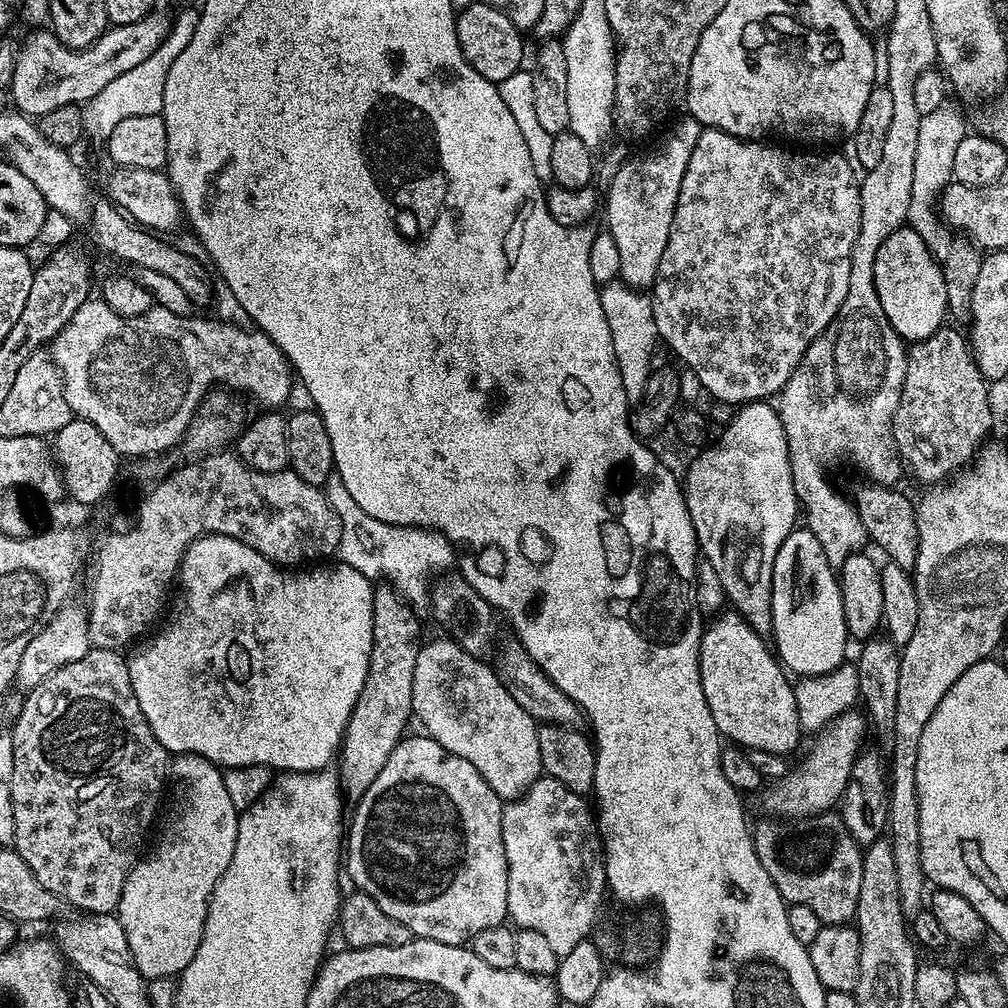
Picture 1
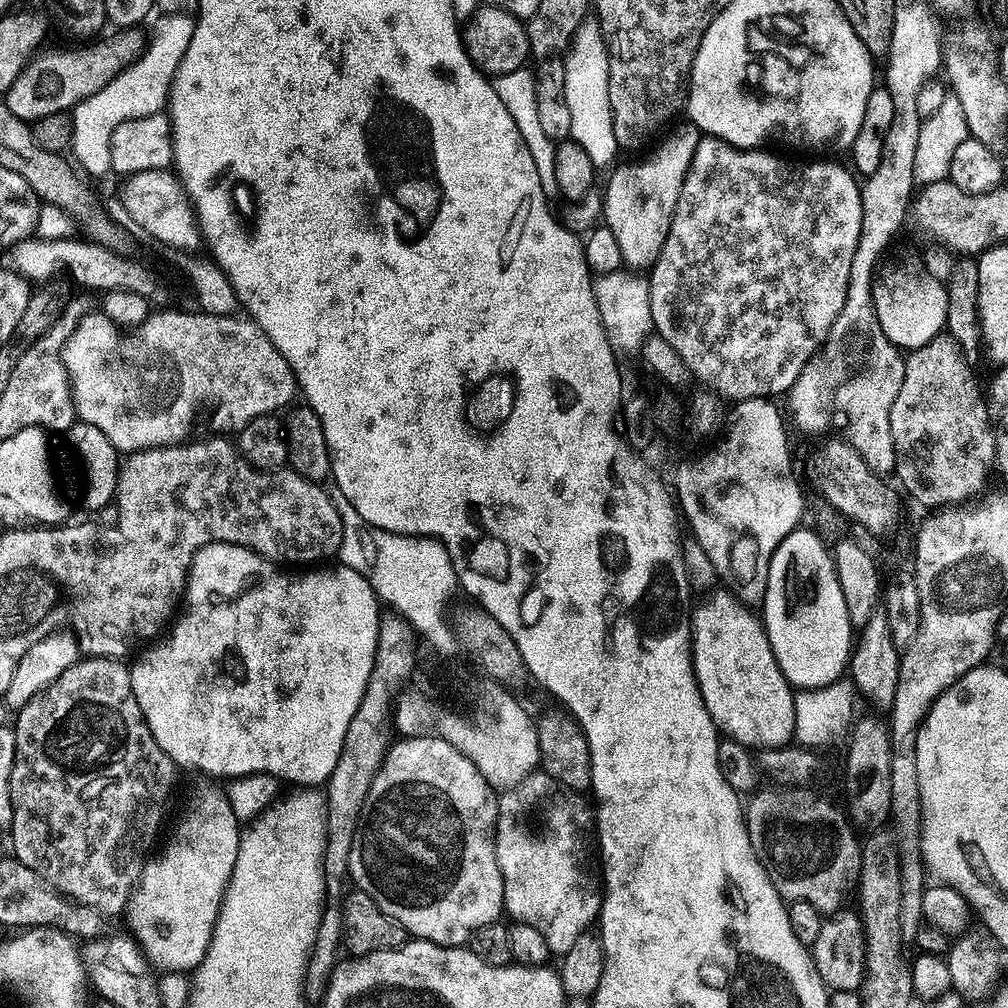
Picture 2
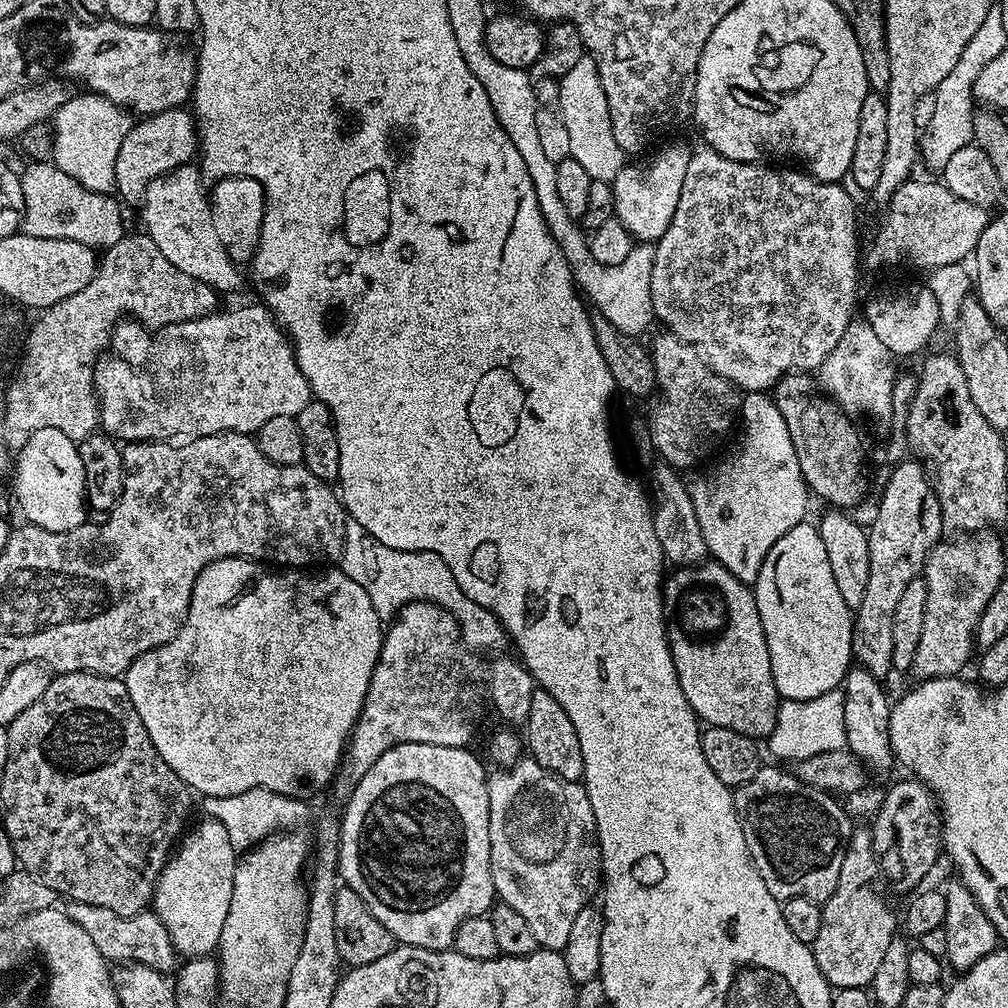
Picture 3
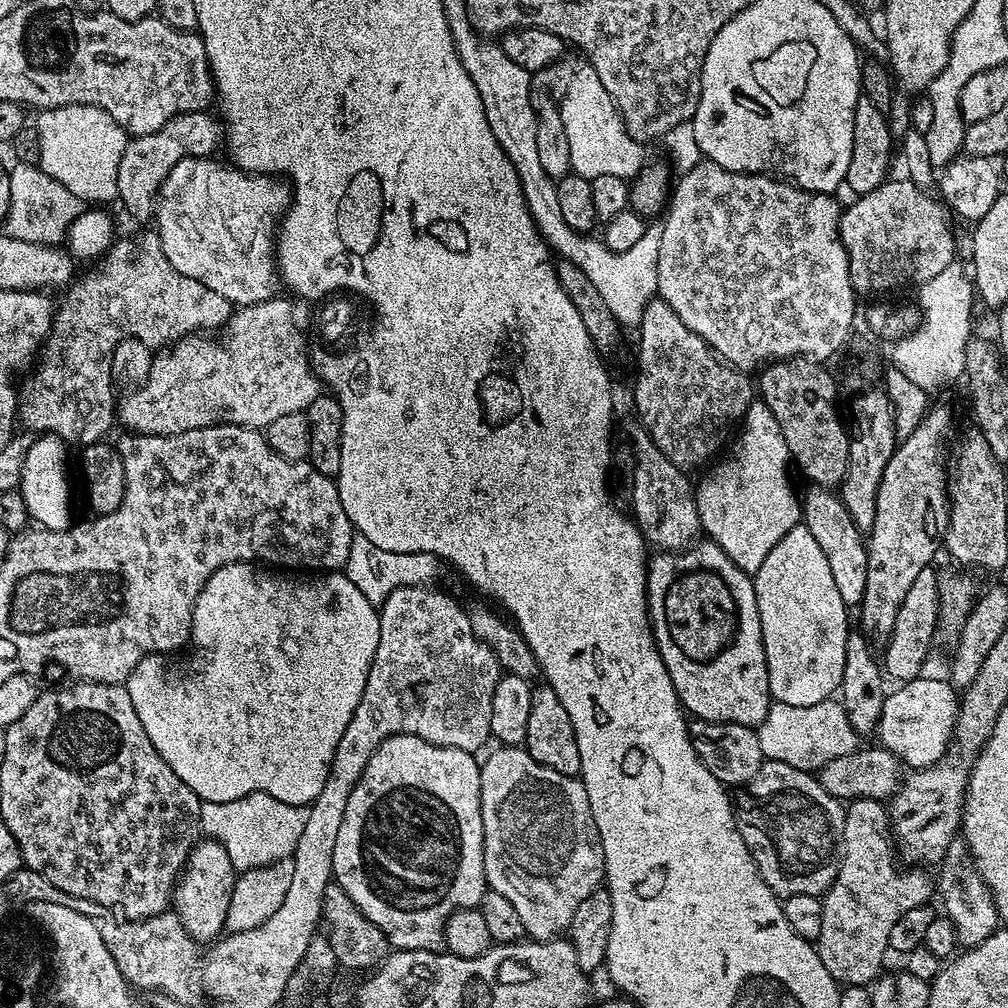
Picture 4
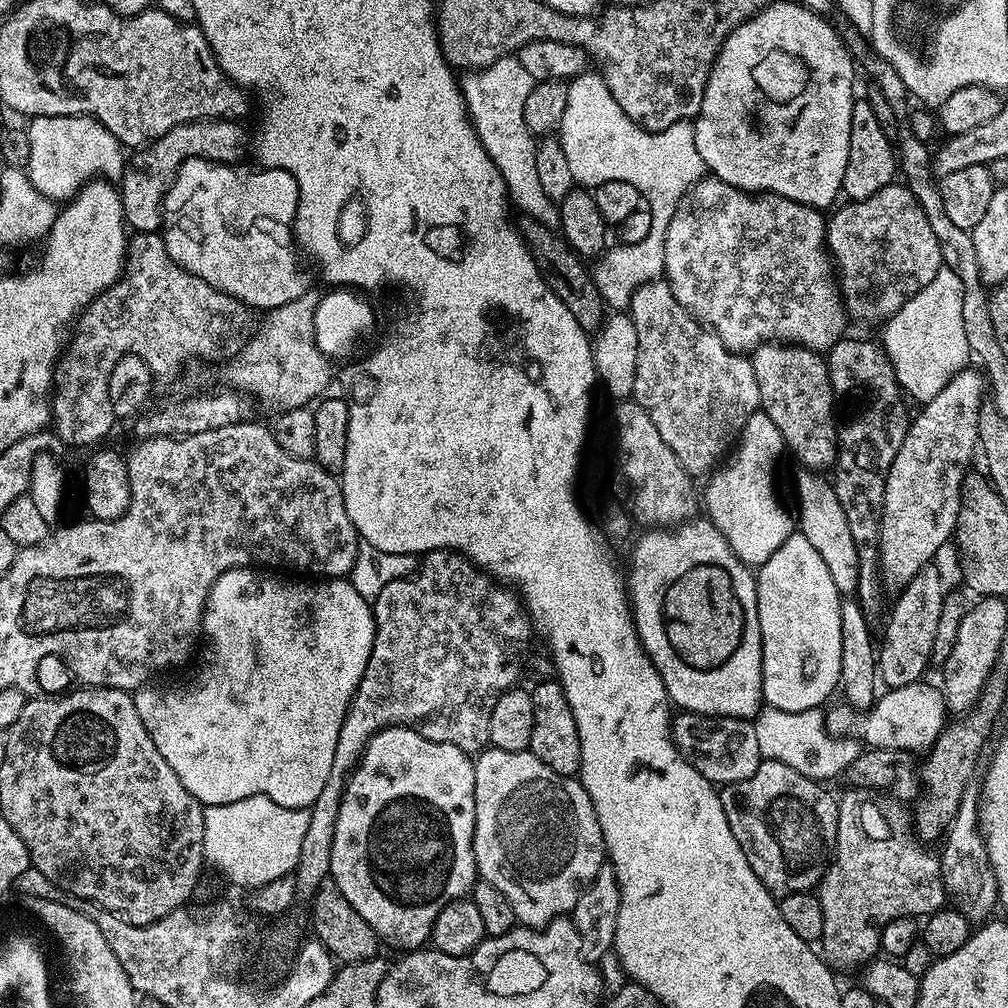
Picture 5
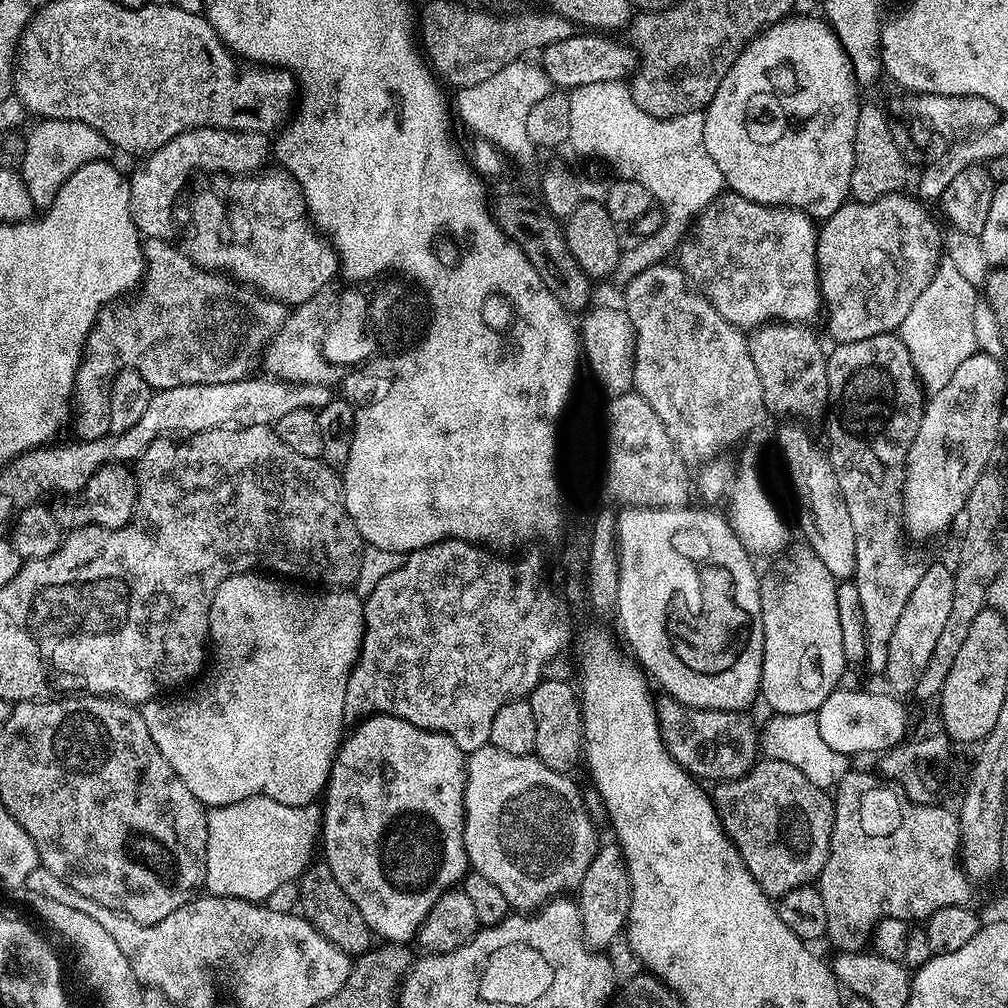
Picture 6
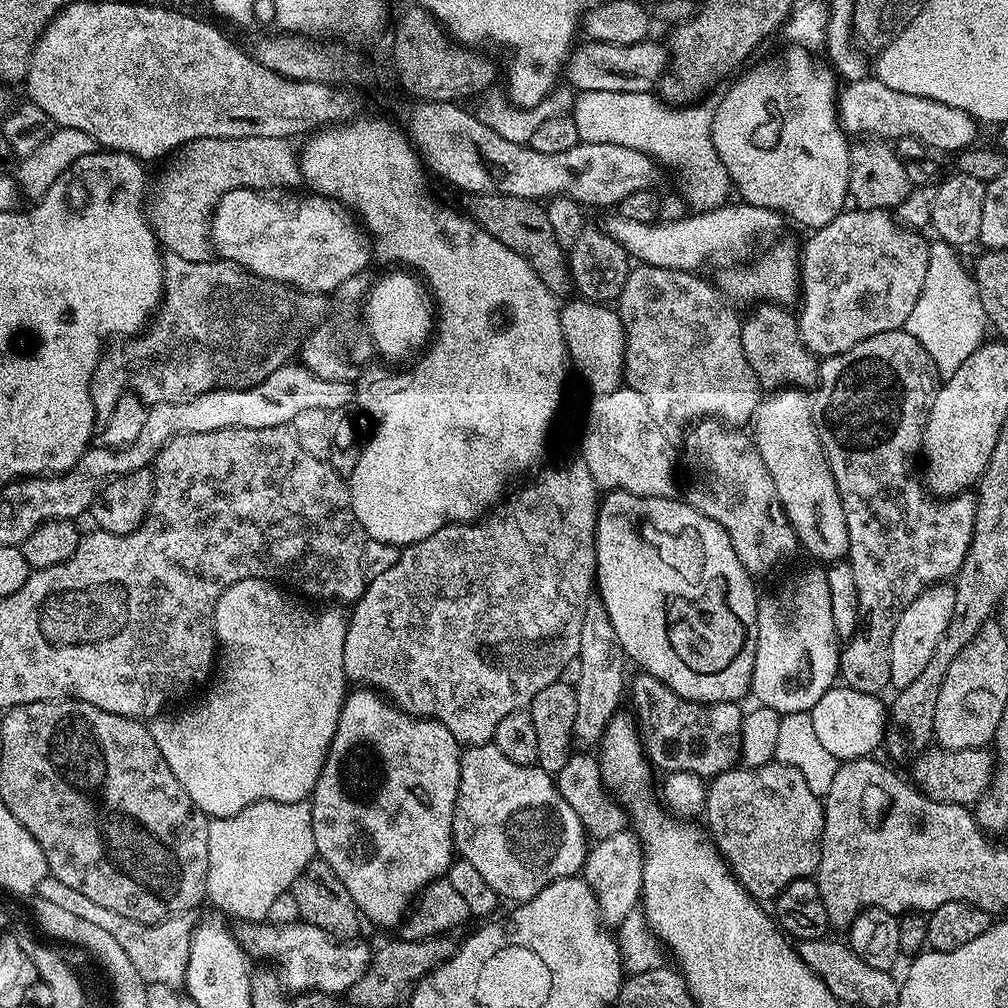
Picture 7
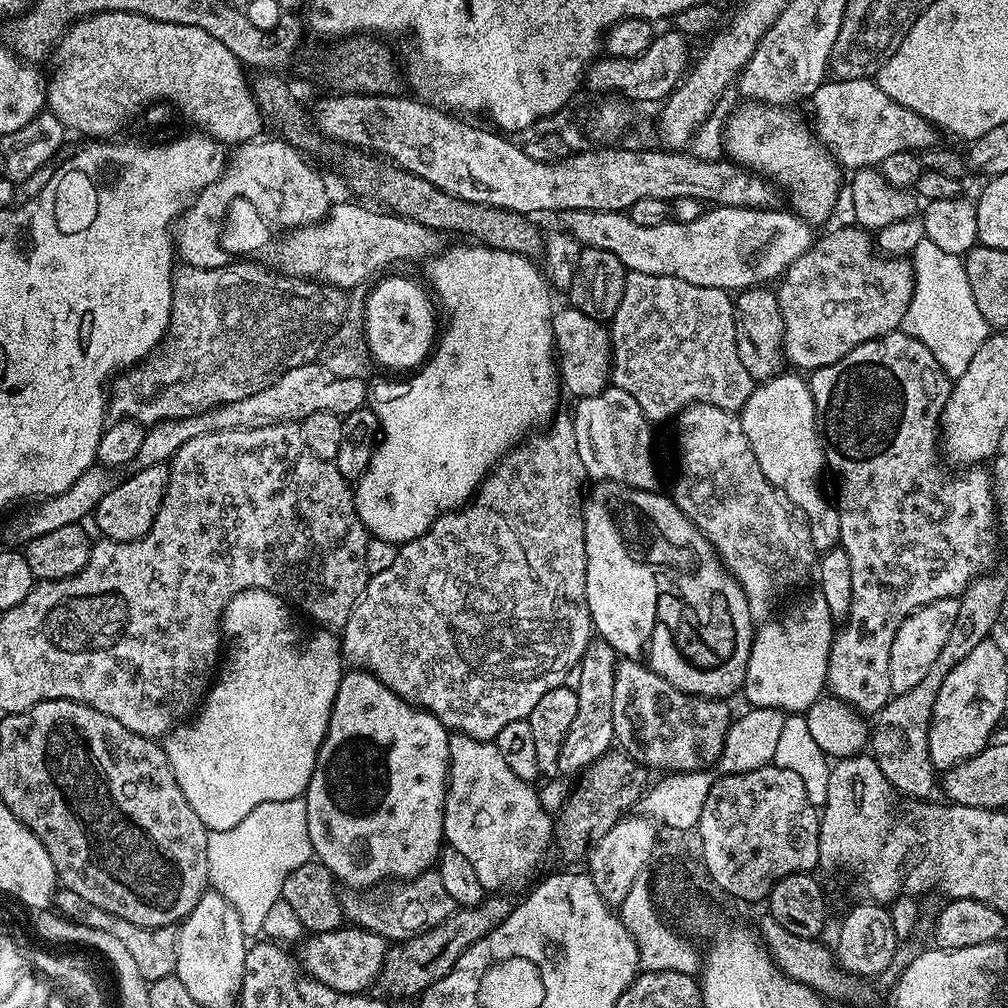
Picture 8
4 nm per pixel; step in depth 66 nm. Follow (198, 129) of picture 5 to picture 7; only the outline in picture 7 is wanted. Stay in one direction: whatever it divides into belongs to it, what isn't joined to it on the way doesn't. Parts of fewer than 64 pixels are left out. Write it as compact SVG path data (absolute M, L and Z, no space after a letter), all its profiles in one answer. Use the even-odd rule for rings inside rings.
M202 138L193 140L179 153L180 161L169 170L160 184L156 201L151 201L146 215L152 233L160 241L164 252L178 254L186 262L202 262L213 255L212 214L217 201L188 200L188 192L200 192L216 184L217 197L227 196L235 188L270 190L292 188L301 183L300 163L285 138Z

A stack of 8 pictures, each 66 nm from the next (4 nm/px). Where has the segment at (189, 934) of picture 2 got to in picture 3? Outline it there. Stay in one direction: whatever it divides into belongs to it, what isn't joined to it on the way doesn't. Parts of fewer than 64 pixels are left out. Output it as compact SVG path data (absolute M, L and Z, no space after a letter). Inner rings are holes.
M211 818L201 821L187 829L178 847L169 855L168 863L156 879L150 905L151 911L165 924L176 952L184 958L212 956L219 949L222 922L226 922L226 914L230 914L230 894L234 894L238 849L230 842L230 834L222 822Z

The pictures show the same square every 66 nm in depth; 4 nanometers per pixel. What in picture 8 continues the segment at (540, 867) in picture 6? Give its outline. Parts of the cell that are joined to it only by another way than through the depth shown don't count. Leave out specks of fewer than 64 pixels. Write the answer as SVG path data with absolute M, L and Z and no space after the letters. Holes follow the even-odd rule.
M452 734L448 737L448 783L444 794L444 840L447 847L458 850L474 866L478 882L486 890L504 890L507 884L524 880L540 864L554 841L554 820L549 809L539 802L531 783L518 778L498 754L495 743Z

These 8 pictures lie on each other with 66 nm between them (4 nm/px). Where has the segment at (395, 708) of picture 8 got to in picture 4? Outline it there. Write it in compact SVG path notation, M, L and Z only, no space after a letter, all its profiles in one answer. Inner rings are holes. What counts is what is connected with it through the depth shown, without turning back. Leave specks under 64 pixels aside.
M387 736L378 750L366 762L366 770L360 781L354 786L350 798L346 802L346 814L342 818L342 826L338 826L338 842L334 842L334 858L332 859L332 875L335 883L350 894L354 906L386 934L389 945L393 949L405 952L427 952L443 945L444 927L459 908L474 908L486 891L484 878L484 835L482 834L482 798L480 797L480 764L473 753L457 748L443 748L437 744L427 744L417 736Z

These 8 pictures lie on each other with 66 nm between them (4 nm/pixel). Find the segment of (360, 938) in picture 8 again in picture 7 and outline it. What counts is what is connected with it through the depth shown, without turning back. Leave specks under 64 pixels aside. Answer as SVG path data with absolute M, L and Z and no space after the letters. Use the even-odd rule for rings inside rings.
M304 921L288 924L246 922L237 929L237 939L247 955L256 960L272 960L286 972L282 974L285 987L293 993L322 992L340 996L356 984L365 973L373 951L362 940L346 943L336 941L328 932Z

